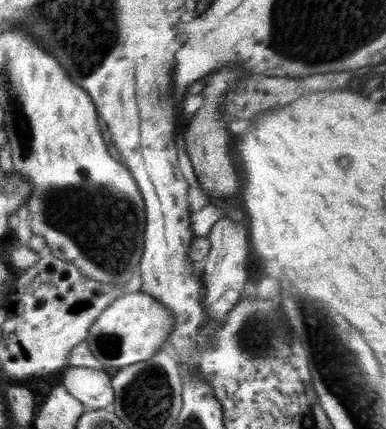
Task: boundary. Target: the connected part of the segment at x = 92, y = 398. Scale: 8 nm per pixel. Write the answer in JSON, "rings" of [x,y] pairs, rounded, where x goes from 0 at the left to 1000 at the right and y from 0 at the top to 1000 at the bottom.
{"rings":[[[176,851],[155,872],[166,876],[161,886],[163,904],[192,928],[207,932],[207,937],[220,946],[228,958],[246,958],[269,953],[280,960],[293,960],[293,937],[295,937],[295,909],[288,900],[288,879],[280,872],[269,872],[269,862],[228,858],[220,853],[187,853]]]}

